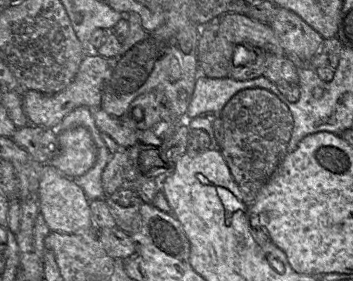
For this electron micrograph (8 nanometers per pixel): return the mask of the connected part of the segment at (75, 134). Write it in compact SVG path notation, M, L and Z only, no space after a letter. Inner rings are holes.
M77 126L58 134L58 153L49 164L63 175L75 179L94 165L96 157L97 149L90 132Z

